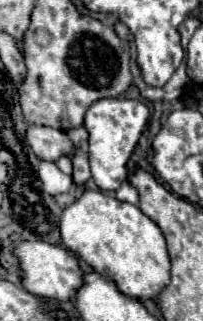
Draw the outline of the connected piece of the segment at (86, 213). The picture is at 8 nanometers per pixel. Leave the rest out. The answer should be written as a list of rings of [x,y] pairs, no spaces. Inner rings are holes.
[[[85,191],[61,215],[63,245],[81,257],[99,275],[107,277],[117,289],[139,301],[157,299],[169,285],[169,255],[161,229],[131,203],[117,201],[113,195],[101,191]]]

